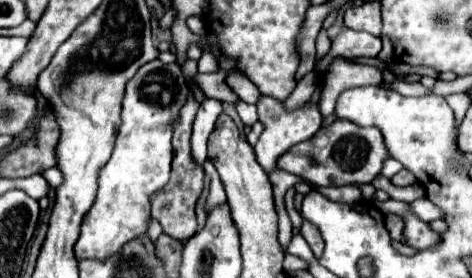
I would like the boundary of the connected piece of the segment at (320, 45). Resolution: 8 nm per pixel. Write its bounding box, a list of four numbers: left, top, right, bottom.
[316,28,331,60]

